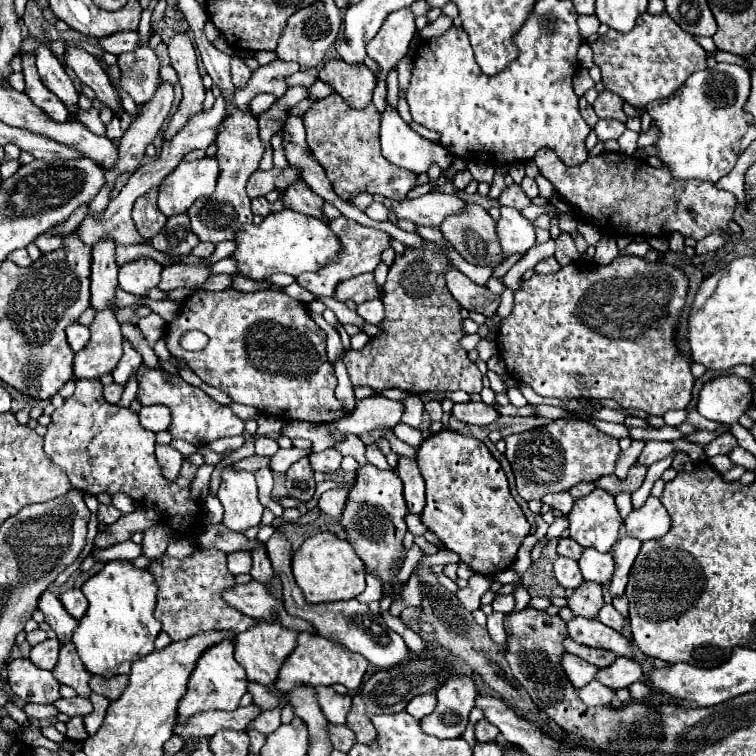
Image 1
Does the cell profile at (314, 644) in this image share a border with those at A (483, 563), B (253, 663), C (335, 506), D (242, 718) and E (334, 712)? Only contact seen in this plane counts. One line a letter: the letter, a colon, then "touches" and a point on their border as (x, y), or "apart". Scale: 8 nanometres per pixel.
A: apart
B: touches (286, 658)
C: apart
D: apart
E: touches (323, 684)

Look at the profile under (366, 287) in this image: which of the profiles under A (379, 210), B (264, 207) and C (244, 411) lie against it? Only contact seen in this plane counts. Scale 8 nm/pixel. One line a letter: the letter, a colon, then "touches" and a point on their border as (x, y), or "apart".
A: apart
B: apart
C: apart

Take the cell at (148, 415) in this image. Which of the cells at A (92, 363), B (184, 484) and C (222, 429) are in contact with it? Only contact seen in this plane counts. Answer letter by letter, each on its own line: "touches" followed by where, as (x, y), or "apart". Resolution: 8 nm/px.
A: apart
B: touches (143, 426)
C: touches (165, 406)

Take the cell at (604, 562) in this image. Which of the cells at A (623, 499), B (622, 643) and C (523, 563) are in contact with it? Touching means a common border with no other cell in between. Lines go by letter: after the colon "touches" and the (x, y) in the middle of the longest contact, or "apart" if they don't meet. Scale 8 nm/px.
A: apart
B: apart
C: apart

